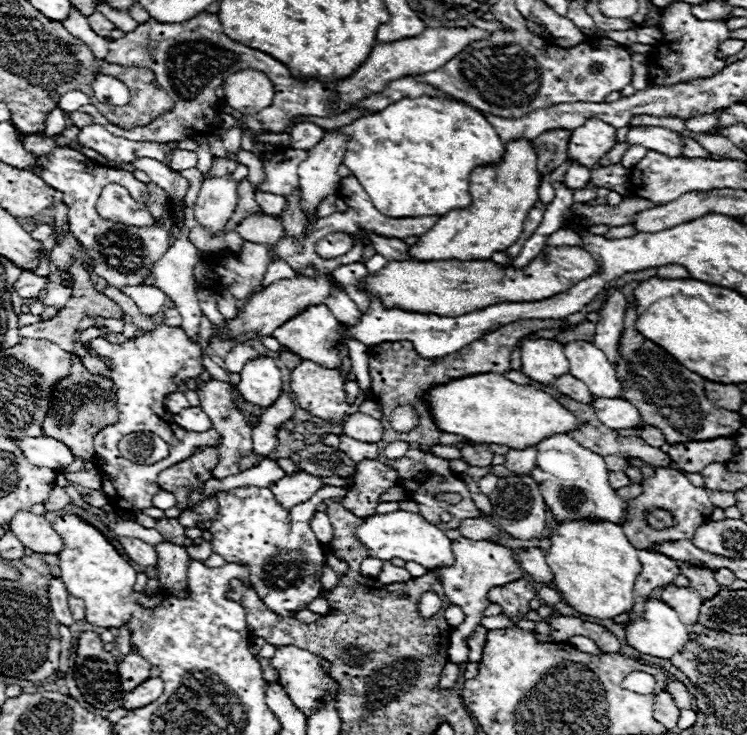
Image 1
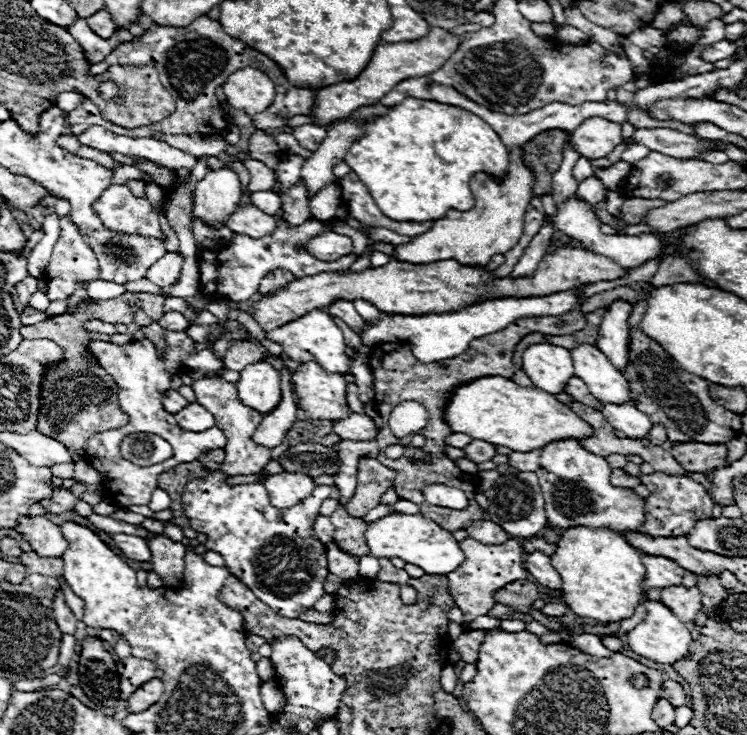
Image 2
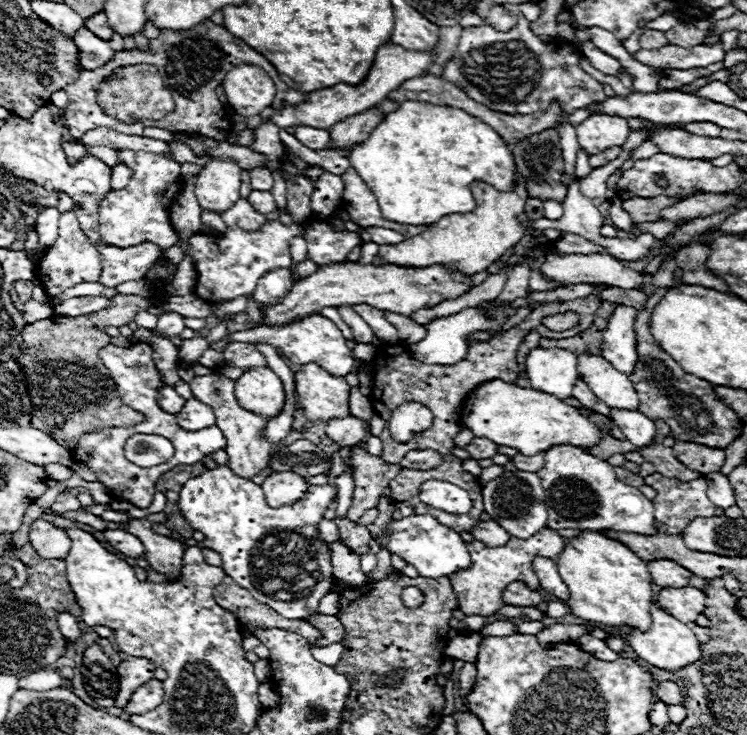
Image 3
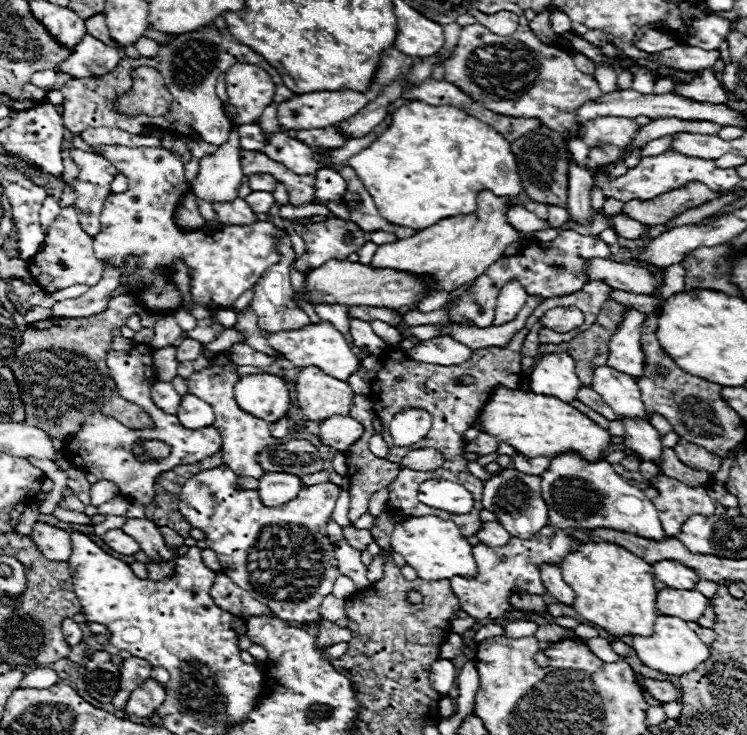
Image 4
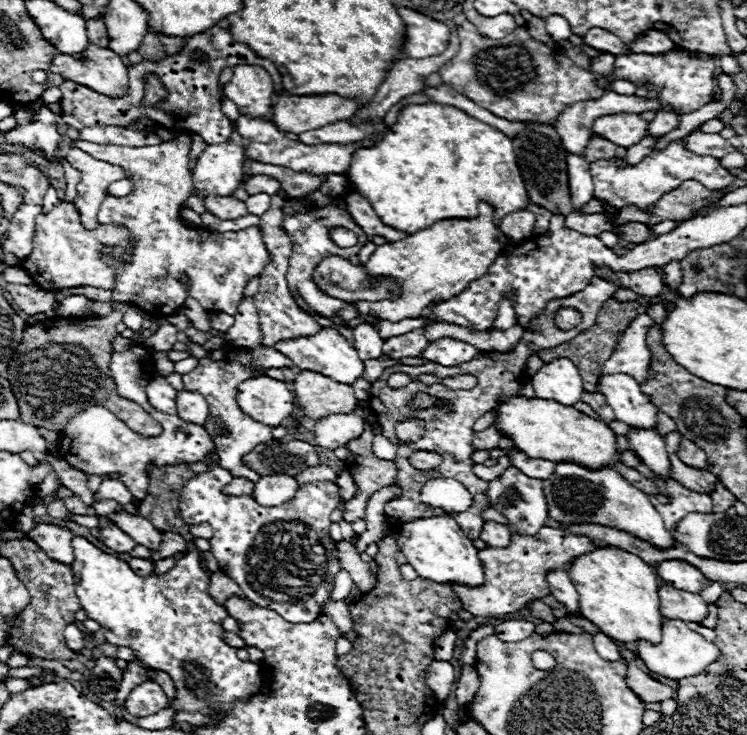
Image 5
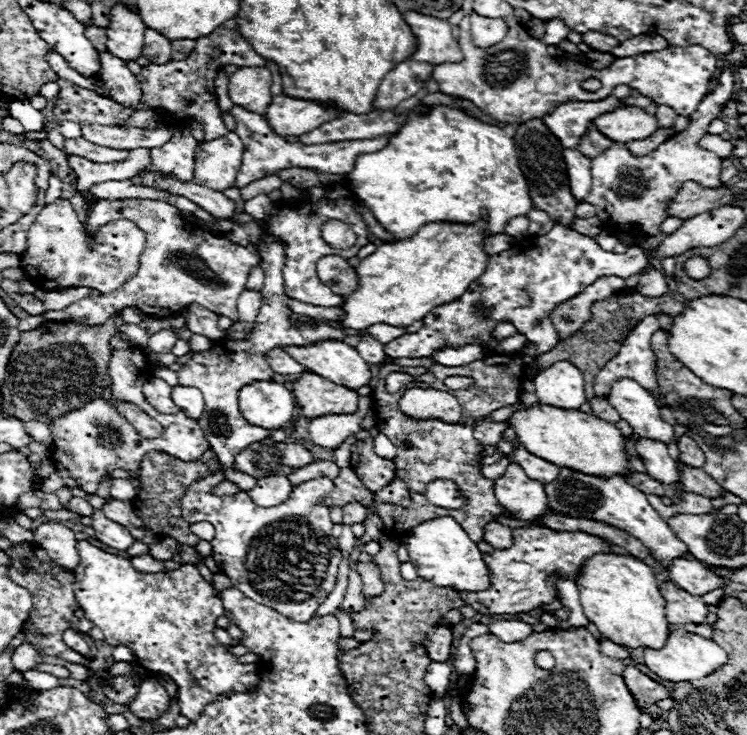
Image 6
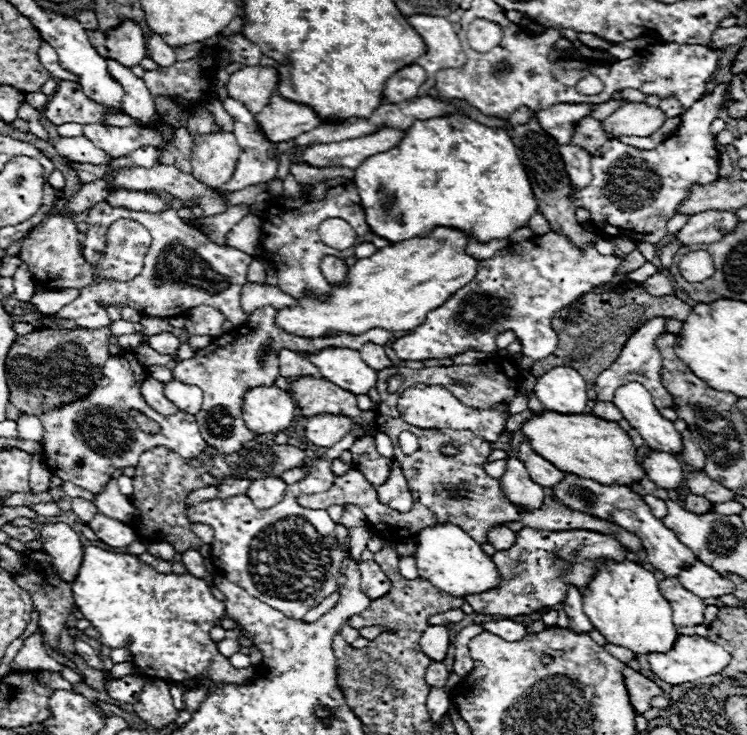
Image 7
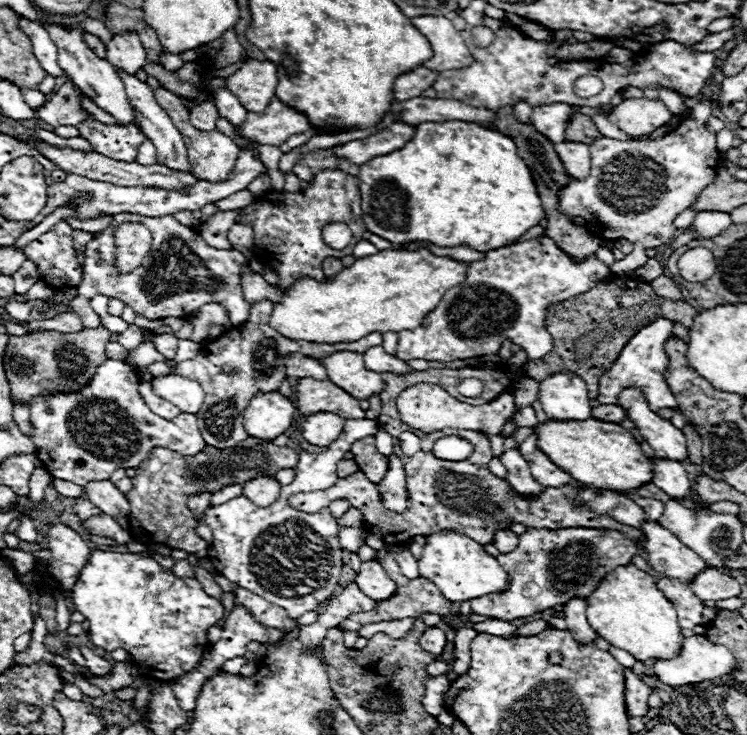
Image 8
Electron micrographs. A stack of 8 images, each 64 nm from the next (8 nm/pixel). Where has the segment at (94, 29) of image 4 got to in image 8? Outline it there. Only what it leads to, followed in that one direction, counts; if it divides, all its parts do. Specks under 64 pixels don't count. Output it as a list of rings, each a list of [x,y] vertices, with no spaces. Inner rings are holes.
[[[84,34],[84,40],[86,40],[86,44],[96,52],[96,54],[100,54],[102,58],[106,58],[106,46],[104,46],[104,42],[98,38],[98,36],[94,36],[94,34]]]

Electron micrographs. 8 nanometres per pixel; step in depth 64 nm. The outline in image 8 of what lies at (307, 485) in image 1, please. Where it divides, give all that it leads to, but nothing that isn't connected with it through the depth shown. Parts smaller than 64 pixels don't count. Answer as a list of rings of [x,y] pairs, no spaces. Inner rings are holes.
[[[252,478],[244,484],[244,496],[256,506],[270,506],[272,502],[278,500],[282,486],[274,478]]]

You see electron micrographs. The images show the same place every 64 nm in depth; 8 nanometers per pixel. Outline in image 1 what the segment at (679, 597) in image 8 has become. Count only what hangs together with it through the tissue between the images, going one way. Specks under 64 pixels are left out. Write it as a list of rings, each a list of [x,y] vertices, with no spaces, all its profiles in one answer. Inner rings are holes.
[[[666,586],[662,590],[662,600],[672,606],[680,620],[688,626],[688,624],[696,624],[698,622],[698,614],[700,614],[700,606],[702,606],[702,598],[694,588],[676,588],[676,586]]]

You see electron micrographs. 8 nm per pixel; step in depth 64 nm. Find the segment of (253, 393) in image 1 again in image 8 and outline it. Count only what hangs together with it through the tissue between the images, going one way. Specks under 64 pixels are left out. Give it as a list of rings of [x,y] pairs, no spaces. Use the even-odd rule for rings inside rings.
[[[260,392],[242,414],[244,428],[254,438],[274,440],[292,426],[294,410],[292,400],[280,392]]]

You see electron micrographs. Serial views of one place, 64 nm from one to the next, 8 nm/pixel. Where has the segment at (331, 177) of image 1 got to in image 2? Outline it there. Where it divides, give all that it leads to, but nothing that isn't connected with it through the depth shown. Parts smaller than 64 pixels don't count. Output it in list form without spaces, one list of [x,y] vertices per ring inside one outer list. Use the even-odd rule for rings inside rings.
[[[360,120],[340,122],[340,124],[334,124],[328,130],[328,138],[324,138],[324,142],[302,164],[300,180],[308,188],[310,198],[314,194],[318,194],[324,186],[334,184],[338,180],[332,172],[334,164],[344,160],[344,156],[346,156],[348,148],[352,146],[352,142],[356,142],[362,134],[364,132],[360,128]]]

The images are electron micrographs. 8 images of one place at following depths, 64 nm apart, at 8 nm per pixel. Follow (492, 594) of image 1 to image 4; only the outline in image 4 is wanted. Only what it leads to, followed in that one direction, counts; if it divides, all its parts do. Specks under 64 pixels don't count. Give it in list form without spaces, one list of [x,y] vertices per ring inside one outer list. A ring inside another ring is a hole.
[[[512,594],[512,606],[516,610],[532,610],[538,616],[542,616],[542,610],[546,608],[546,602],[538,594]]]

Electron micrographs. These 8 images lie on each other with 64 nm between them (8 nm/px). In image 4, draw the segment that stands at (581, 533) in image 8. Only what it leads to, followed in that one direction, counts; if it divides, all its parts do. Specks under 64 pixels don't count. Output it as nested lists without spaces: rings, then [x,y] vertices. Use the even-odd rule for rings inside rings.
[[[544,526],[544,530],[540,530],[538,534],[534,534],[528,540],[520,540],[520,538],[512,536],[510,542],[500,548],[490,548],[484,544],[478,544],[472,548],[474,548],[472,554],[474,554],[476,566],[478,566],[476,578],[450,578],[450,584],[452,584],[454,594],[460,600],[460,608],[466,614],[482,620],[482,618],[504,616],[512,608],[508,602],[508,596],[514,588],[518,588],[520,592],[528,592],[528,594],[544,594],[546,588],[540,580],[538,566],[542,562],[560,564],[564,554],[578,548],[578,542],[574,538],[570,538],[564,530]]]

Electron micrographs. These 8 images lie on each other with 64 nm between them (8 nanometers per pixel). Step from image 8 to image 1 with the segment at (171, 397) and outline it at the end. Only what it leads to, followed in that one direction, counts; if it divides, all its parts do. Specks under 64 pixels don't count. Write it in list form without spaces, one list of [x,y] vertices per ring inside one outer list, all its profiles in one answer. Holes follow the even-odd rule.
[[[190,406],[188,410],[182,410],[180,414],[174,416],[174,422],[184,428],[184,430],[192,430],[192,432],[204,432],[210,430],[210,418],[202,412],[202,408],[194,408]]]

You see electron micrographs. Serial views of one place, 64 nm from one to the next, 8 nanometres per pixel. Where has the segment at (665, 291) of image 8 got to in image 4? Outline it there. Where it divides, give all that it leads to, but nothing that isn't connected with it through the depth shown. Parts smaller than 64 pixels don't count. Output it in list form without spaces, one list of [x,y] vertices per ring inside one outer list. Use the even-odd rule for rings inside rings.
[[[590,258],[588,260],[588,280],[606,282],[610,288],[636,292],[636,294],[652,294],[656,290],[656,276],[638,266],[620,264],[608,258]]]

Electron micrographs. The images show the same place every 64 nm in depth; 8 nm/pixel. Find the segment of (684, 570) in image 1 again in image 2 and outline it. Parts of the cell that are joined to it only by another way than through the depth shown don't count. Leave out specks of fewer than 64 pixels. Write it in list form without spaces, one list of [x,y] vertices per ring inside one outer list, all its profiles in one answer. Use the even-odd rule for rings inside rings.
[[[700,574],[696,576],[696,588],[700,590],[702,594],[702,602],[704,602],[704,608],[718,608],[720,602],[726,598],[726,588],[720,584],[718,576],[706,576],[706,574]]]

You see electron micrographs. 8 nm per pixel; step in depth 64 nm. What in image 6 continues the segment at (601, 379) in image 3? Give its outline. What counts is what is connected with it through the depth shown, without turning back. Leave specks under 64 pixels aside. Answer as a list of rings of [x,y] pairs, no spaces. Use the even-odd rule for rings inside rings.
[[[618,378],[612,382],[608,402],[620,414],[620,418],[634,428],[634,434],[656,438],[664,444],[674,440],[674,428],[660,418],[660,408],[654,396],[638,382],[630,378]]]

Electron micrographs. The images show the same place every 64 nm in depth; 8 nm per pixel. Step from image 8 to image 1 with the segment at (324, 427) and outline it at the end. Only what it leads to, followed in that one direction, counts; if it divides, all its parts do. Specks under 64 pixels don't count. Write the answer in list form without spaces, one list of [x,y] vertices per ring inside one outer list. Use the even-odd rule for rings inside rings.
[[[356,412],[346,422],[342,422],[342,432],[362,442],[380,442],[380,438],[384,436],[384,426],[378,418]]]

